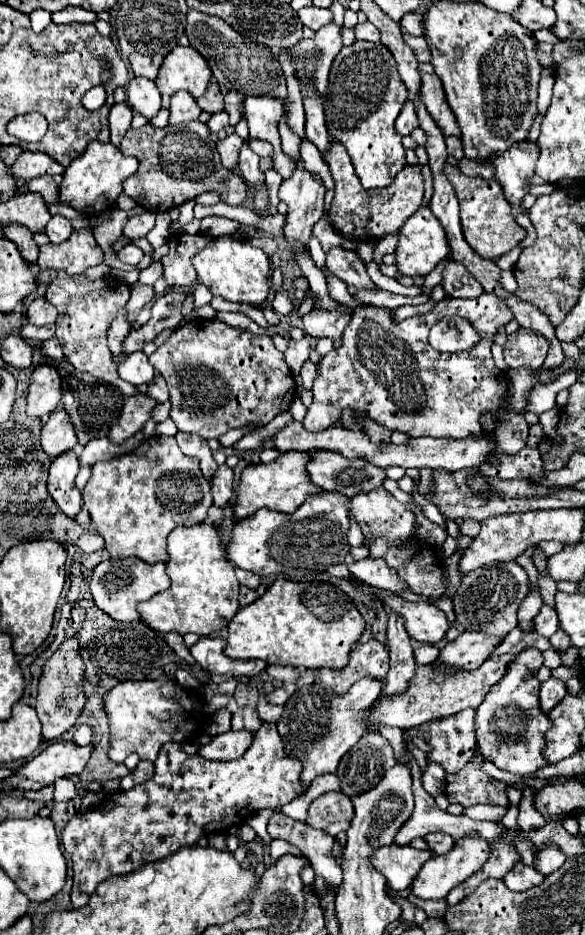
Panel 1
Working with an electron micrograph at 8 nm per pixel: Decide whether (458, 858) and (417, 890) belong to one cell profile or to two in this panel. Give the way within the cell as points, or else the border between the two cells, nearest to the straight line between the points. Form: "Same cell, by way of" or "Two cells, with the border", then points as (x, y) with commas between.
Same cell, by way of (436, 891)

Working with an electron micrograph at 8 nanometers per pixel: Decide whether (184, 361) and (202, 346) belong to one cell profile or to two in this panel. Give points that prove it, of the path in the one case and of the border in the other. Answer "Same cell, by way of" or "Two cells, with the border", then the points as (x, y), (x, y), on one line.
Same cell, by way of (194, 357)

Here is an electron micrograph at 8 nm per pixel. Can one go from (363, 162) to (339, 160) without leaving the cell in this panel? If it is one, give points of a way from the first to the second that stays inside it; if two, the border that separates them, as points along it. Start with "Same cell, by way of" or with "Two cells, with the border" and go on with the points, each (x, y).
Two cells, with the border (332, 142), (340, 143), (346, 148), (346, 152), (350, 156), (351, 165), (354, 167), (354, 172), (358, 175), (363, 189), (368, 190)

